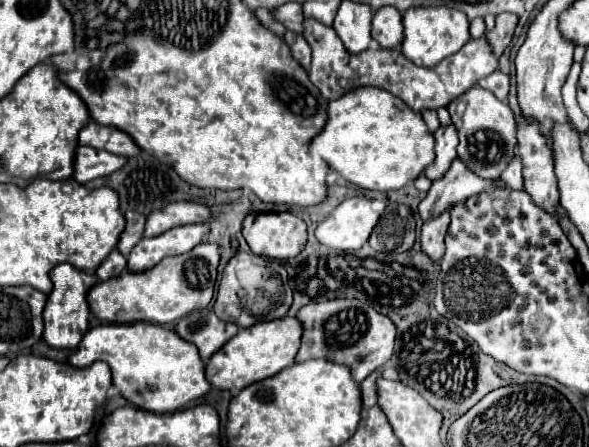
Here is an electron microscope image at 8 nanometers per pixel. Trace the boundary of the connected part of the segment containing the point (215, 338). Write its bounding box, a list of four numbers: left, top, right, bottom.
[175,309,239,361]

